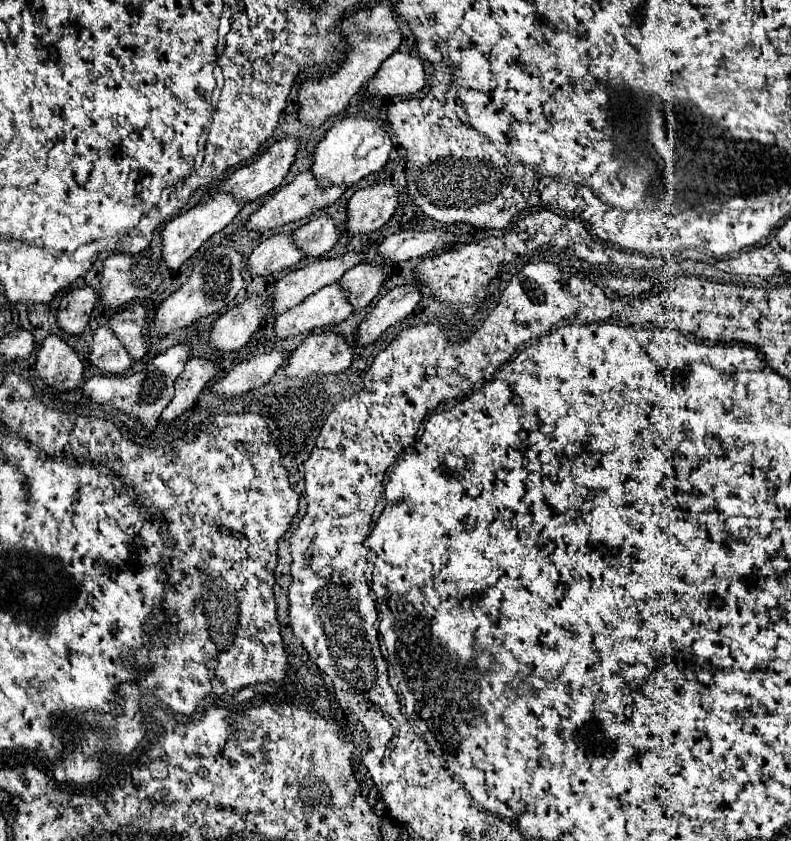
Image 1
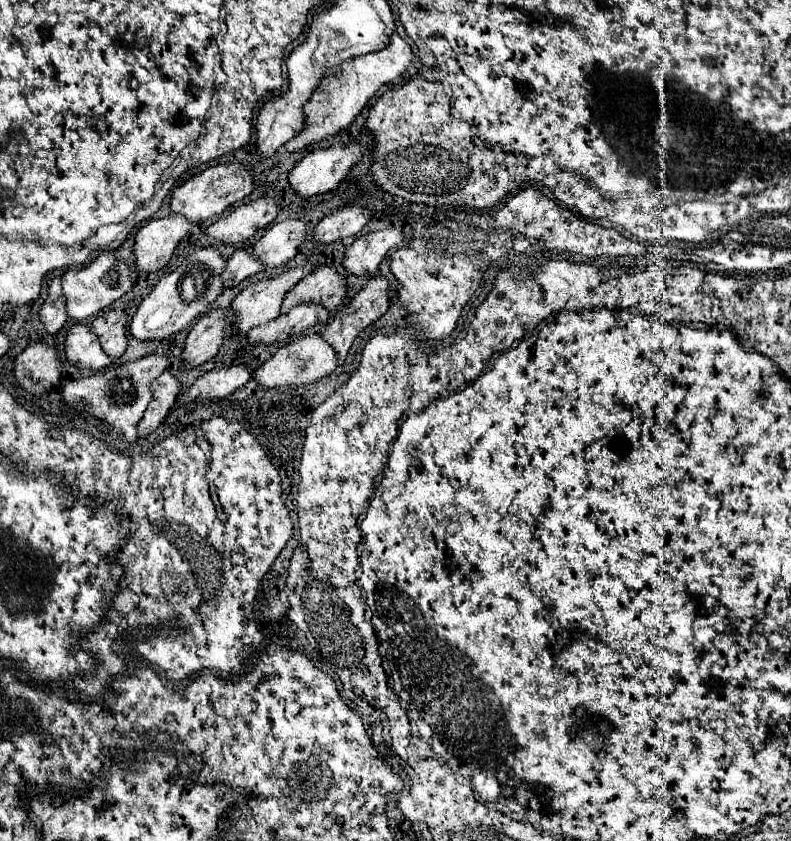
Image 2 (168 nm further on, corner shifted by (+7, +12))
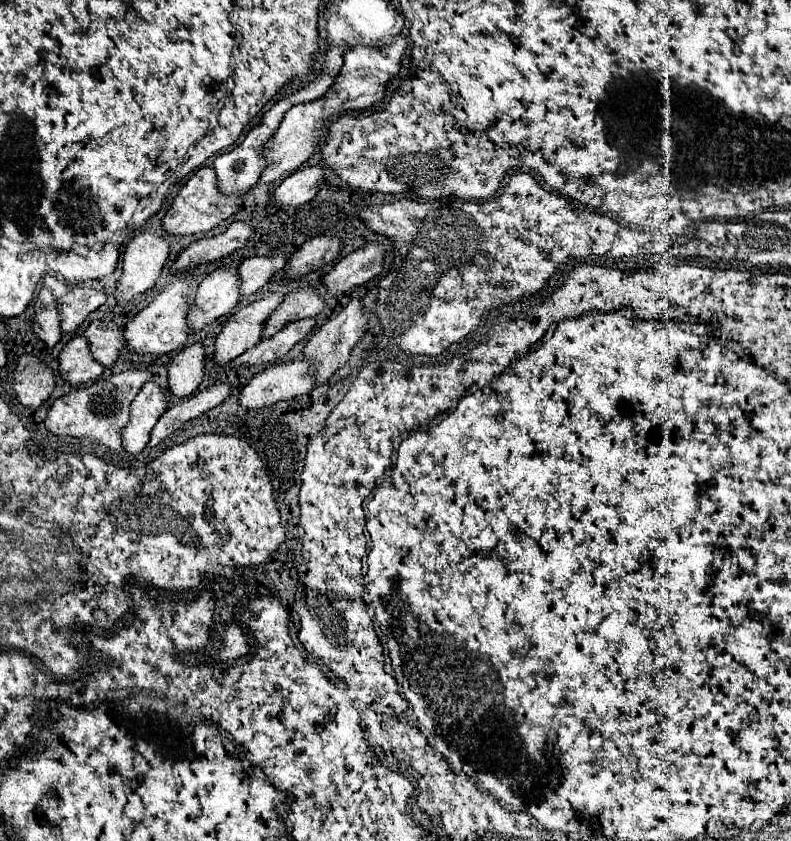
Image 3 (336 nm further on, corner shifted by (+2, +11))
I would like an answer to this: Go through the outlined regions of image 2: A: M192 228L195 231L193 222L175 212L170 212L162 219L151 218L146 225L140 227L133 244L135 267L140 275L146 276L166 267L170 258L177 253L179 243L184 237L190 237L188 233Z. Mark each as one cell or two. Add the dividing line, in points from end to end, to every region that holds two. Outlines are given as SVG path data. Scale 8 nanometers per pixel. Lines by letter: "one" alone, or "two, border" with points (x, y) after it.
A: one

